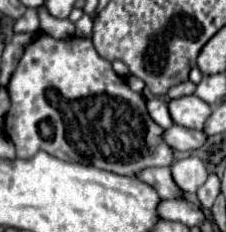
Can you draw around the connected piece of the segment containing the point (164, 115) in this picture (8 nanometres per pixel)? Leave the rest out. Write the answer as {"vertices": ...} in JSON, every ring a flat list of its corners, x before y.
{"vertices":[[155,97,155,99,147,101,147,109,149,109,151,119,153,119,157,125,161,125,163,129,169,129,169,127,173,125,173,119,171,119,169,109,167,109,167,101]]}

